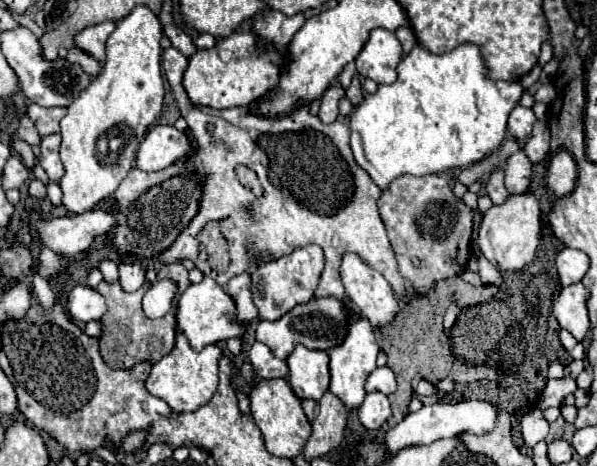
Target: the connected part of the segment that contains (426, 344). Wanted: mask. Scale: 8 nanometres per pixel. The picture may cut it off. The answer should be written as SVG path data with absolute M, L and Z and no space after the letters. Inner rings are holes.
M461 277L441 279L441 281L435 283L433 291L429 291L429 293L423 293L423 295L421 293L413 293L409 297L409 301L405 303L405 307L395 315L395 319L389 325L375 329L377 343L387 353L387 365L397 375L397 391L389 397L391 411L393 411L393 415L389 419L391 425L399 423L409 413L409 403L413 399L411 381L415 377L427 379L433 385L439 383L445 377L459 379L461 383L479 381L479 379L491 379L491 381L497 381L501 387L513 387L513 385L517 385L517 377L511 373L507 373L501 365L498 367L488 365L475 367L475 365L463 363L453 353L449 336L444 332L443 319L445 309L447 309L447 305L449 305L451 299L457 299L457 303L460 303L462 309L465 309L489 301L491 295L496 295L498 291L499 288L493 285L483 285L483 287L469 285ZM461 371L465 371L465 373L461 373Z

